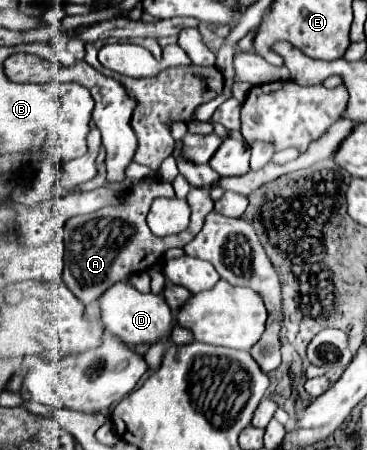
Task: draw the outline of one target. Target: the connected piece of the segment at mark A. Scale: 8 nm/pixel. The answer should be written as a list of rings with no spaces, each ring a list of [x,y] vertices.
[[[159,177],[145,179],[135,191],[127,193],[127,203],[123,207],[103,207],[103,211],[95,211],[91,215],[81,215],[69,219],[65,225],[65,269],[63,281],[83,303],[95,301],[101,289],[111,283],[125,279],[139,271],[149,271],[155,267],[167,249],[185,247],[203,227],[207,213],[213,209],[213,201],[209,199],[209,189],[191,189],[187,195],[187,203],[191,205],[191,223],[185,231],[169,237],[155,237],[147,227],[147,213],[151,201],[155,197],[173,197],[173,187],[161,183]]]

